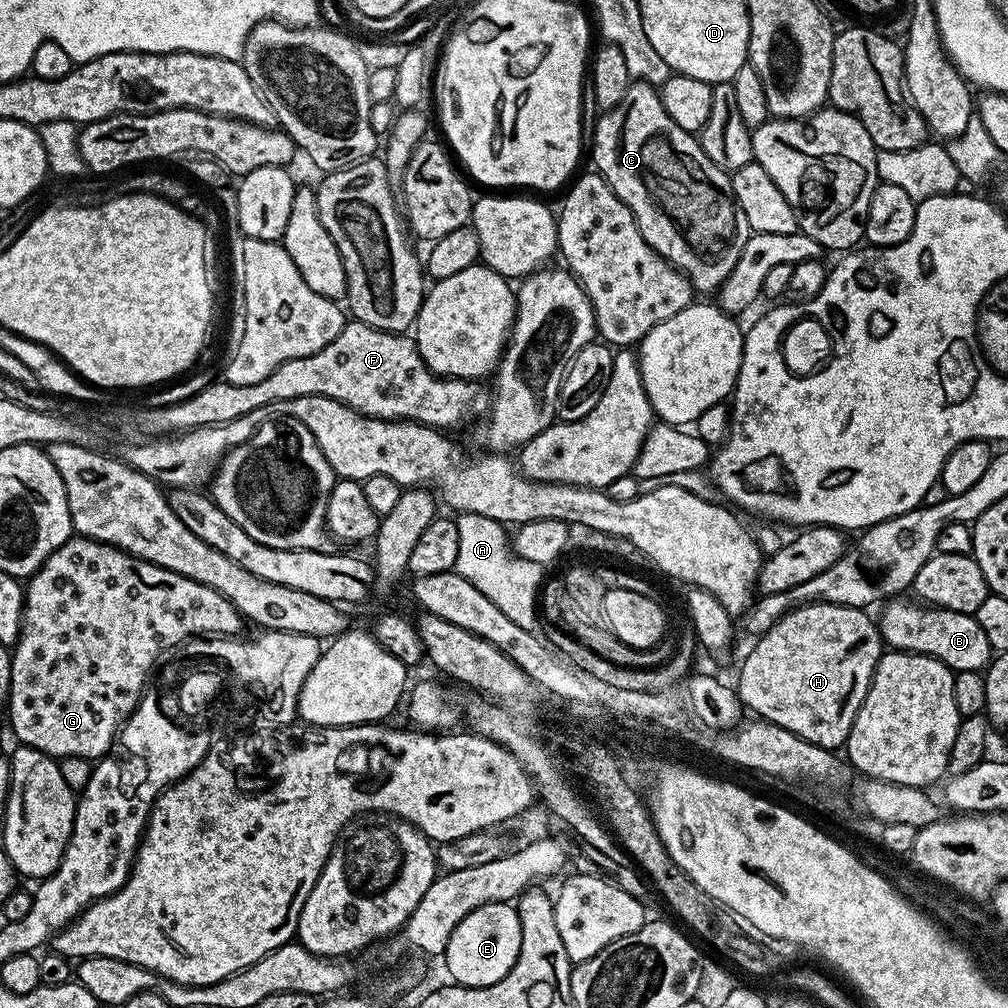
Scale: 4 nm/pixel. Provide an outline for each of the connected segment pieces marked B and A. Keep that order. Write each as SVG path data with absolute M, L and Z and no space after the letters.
M893 598L879 609L880 639L889 649L933 656L935 660L940 660L947 668L951 668L953 673L987 669L994 653L982 626L978 626L975 615L929 606L915 599L904 599L908 598Z
M464 512L455 517L455 522L459 542L454 570L490 598L506 618L522 629L533 631L537 627L536 616L538 620L538 591L544 581L543 565L515 555L505 525L492 518Z

